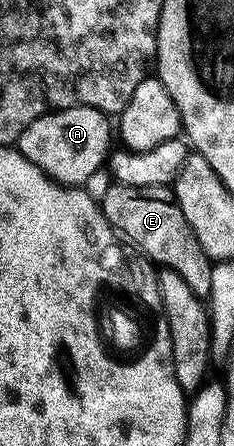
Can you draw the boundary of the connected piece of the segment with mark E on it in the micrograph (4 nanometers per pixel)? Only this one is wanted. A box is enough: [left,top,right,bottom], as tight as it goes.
[100,182,214,297]

